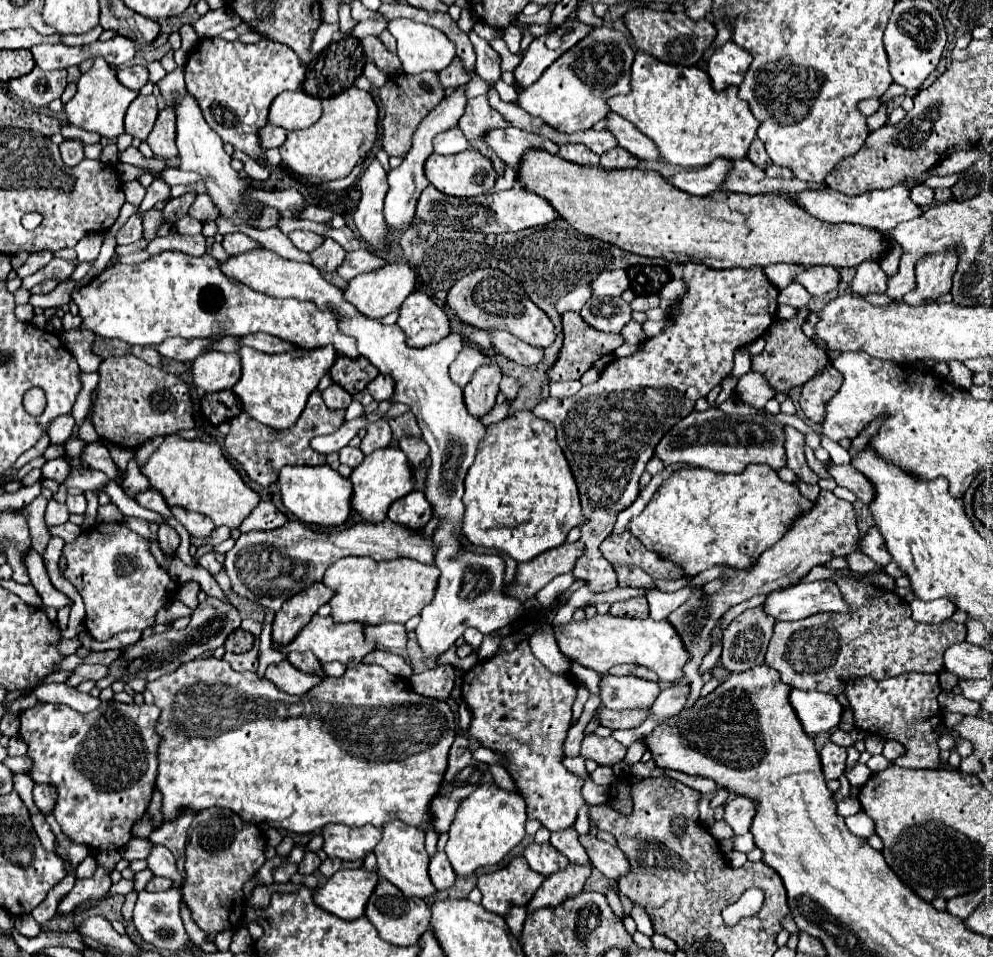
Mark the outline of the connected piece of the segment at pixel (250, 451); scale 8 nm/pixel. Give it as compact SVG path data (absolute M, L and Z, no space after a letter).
M315 390L309 396L307 406L305 406L303 414L299 416L299 420L287 430L273 430L273 428L257 422L255 418L251 418L245 412L235 416L231 420L231 430L225 436L225 452L241 464L241 468L247 472L247 476L253 482L261 484L263 488L269 488L271 484L277 482L279 470L283 466L319 466L319 464L325 464L325 456L317 454L309 446L309 442L315 436L333 434L343 422L345 422L345 412L343 410L329 410L321 398L321 392Z

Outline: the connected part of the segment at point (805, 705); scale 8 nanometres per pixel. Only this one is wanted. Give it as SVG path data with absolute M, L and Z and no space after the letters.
M797 688L789 692L789 704L809 736L837 728L843 712L835 696L797 690Z

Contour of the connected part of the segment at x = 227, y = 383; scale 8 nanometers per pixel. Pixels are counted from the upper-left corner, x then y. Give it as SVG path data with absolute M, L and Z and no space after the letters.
M205 352L193 362L193 380L197 388L205 392L231 390L241 378L239 354Z

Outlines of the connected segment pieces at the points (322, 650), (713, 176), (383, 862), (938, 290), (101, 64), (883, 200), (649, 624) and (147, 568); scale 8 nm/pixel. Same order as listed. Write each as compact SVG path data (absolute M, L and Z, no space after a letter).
M315 614L315 616L311 618L311 622L309 622L289 644L279 646L279 644L273 642L271 646L273 646L275 650L283 652L283 654L289 654L289 652L307 652L307 650L311 650L323 664L337 660L337 662L345 664L347 668L353 668L353 666L357 666L357 664L363 660L365 654L369 654L371 650L375 650L375 646L373 646L371 642L365 642L365 634L361 634L361 630L363 630L363 624L359 624L359 622L337 624L337 622L333 620L333 616L319 616L319 614Z
M719 158L717 162L713 162L713 166L673 174L669 178L669 182L687 194L707 196L707 194L719 190L721 182L725 180L725 176L731 168L733 168L733 162L725 162L725 158Z
M385 822L381 828L381 840L375 846L375 856L377 856L377 868L383 878L387 878L391 884L395 884L405 896L417 896L417 898L427 898L437 892L433 886L427 866L429 866L429 854L425 852L425 834L417 826L409 826L405 822Z
M945 250L937 254L925 254L915 264L917 290L903 296L911 306L935 302L939 296L951 290L951 280L957 268L957 250Z
M97 58L91 66L89 72L81 74L77 82L77 94L69 104L65 104L65 116L67 122L87 130L87 132L97 132L103 134L105 138L117 138L121 136L123 130L123 116L127 106L137 98L137 92L131 92L129 88L121 86L121 82L115 76L115 70L109 68L109 64L103 58Z
M893 186L893 188L887 188L887 190L873 190L869 194L851 196L851 198L841 194L841 192L835 192L831 188L817 190L817 192L805 190L805 192L793 194L791 198L797 204L801 204L809 214L813 214L815 218L819 218L823 222L829 222L829 224L849 222L849 224L867 226L867 228L873 228L873 230L879 230L879 232L893 230L897 224L913 220L913 218L923 214L923 210L909 198L909 188L905 188L905 186Z
M597 614L579 622L571 620L567 624L553 626L553 634L563 656L567 656L571 662L595 670L597 674L607 674L611 666L617 666L615 662L641 664L653 670L659 680L675 682L683 676L681 666L685 666L689 658L689 654L685 654L685 648L681 646L681 638L677 638L673 626L669 626L667 620L629 620L615 618L611 614Z
M95 524L93 528L81 532L71 546L63 548L65 556L65 570L61 576L69 580L75 590L81 594L85 604L85 628L95 640L107 640L113 634L121 630L145 630L153 624L155 614L159 608L163 608L175 594L177 594L177 582L155 562L155 558L149 552L147 538L135 534L125 524Z

